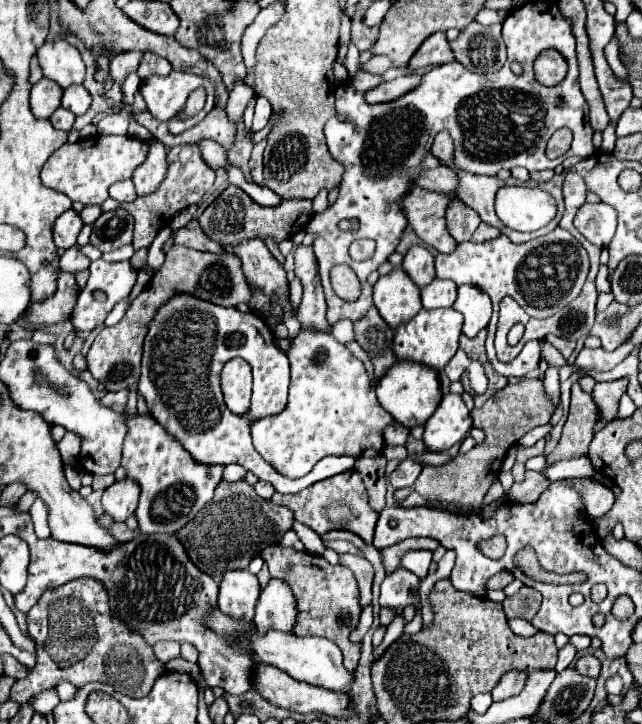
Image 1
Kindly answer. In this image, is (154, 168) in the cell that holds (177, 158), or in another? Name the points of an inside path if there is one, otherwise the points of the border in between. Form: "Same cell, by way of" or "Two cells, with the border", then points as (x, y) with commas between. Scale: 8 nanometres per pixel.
Two cells, with the border (137, 196), (152, 194), (160, 186), (160, 183), (162, 183), (162, 181), (165, 179), (167, 173), (167, 154)

